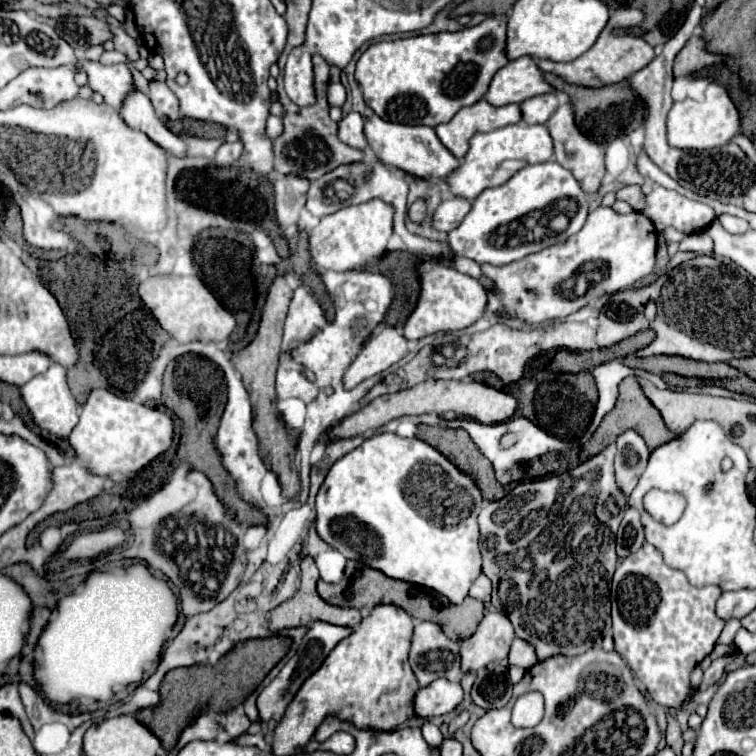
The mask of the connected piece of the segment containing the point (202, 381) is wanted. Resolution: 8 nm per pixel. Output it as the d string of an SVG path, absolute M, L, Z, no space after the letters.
M200 354L180 356L180 358L172 360L164 372L162 400L168 408L176 410L176 414L182 418L182 438L180 438L180 446L178 446L178 458L188 460L196 470L204 472L210 478L210 482L214 484L222 502L232 512L236 512L240 522L246 522L250 526L252 524L266 524L266 516L258 508L246 504L240 498L240 494L236 492L234 480L224 470L222 456L214 444L214 436L216 436L218 426L220 426L220 416L224 414L224 406L228 400L226 392L228 390L226 390L226 380L224 380L222 370L212 360L208 360Z

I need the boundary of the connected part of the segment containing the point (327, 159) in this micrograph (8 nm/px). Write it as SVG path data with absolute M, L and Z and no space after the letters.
M314 54L312 56L312 64L314 64L314 92L316 92L316 102L310 106L298 106L294 104L286 90L284 90L284 76L278 76L278 96L280 102L286 108L286 116L284 120L284 132L282 136L278 136L274 140L274 158L276 158L276 170L280 174L288 174L288 172L300 172L302 176L308 176L310 180L320 178L324 172L330 172L332 168L340 166L340 164L350 164L356 160L364 158L362 150L350 148L348 144L340 142L340 138L336 136L336 122L330 120L328 116L328 102L326 102L326 88L328 88L328 62L320 56Z

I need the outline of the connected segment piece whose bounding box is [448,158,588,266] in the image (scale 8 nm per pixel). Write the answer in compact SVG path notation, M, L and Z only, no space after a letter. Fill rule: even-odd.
M558 160L546 162L546 164L536 164L536 166L528 166L528 168L522 168L520 172L516 172L506 184L498 186L498 188L488 188L484 190L476 200L474 200L474 206L472 210L468 212L468 216L462 220L462 224L452 230L448 234L448 244L450 248L458 254L458 256L464 256L464 258L470 258L478 264L494 264L494 266L504 266L504 264L510 264L510 262L516 262L516 260L522 260L526 258L528 254L534 254L534 252L540 252L542 248L550 246L550 244L558 244L558 242L564 242L568 236L576 234L584 222L586 222L586 216L588 216L588 194L580 188L578 180L574 178L572 172L568 172L564 166L558 164ZM560 198L574 198L578 200L578 212L574 214L574 218L570 220L570 226L558 234L558 236L552 236L548 238L546 242L532 242L532 244L518 244L518 246L498 246L494 244L494 240L490 238L492 232L502 226L502 224L510 224L512 220L518 220L522 218L524 214L528 212L534 212L534 210L544 210L546 206L552 206L556 200Z

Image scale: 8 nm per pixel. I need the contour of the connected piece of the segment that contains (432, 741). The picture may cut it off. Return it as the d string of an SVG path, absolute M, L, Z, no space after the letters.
M424 722L424 726L422 726L422 736L424 736L424 740L428 742L428 746L432 746L432 748L440 748L442 746L442 734L440 734L440 730L438 730L438 726L434 726L432 722Z

